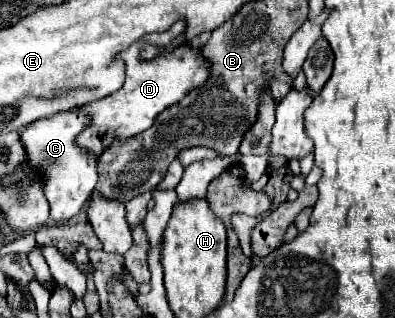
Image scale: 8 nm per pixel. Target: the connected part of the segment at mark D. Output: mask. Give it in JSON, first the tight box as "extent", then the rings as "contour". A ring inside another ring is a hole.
{"extent":[80,45,208,153],"contour":[[[130,45],[120,53],[120,59],[126,61],[126,83],[120,91],[94,101],[92,105],[84,105],[84,109],[92,113],[92,125],[88,127],[88,133],[80,137],[80,145],[86,149],[102,153],[112,145],[116,137],[122,141],[152,127],[152,121],[158,113],[162,113],[168,105],[180,101],[188,89],[202,85],[204,77],[208,77],[208,65],[204,65],[204,57],[200,57],[200,51],[190,49],[190,45],[182,45],[180,49],[160,55],[154,61],[140,61],[138,55],[140,45]]]}

